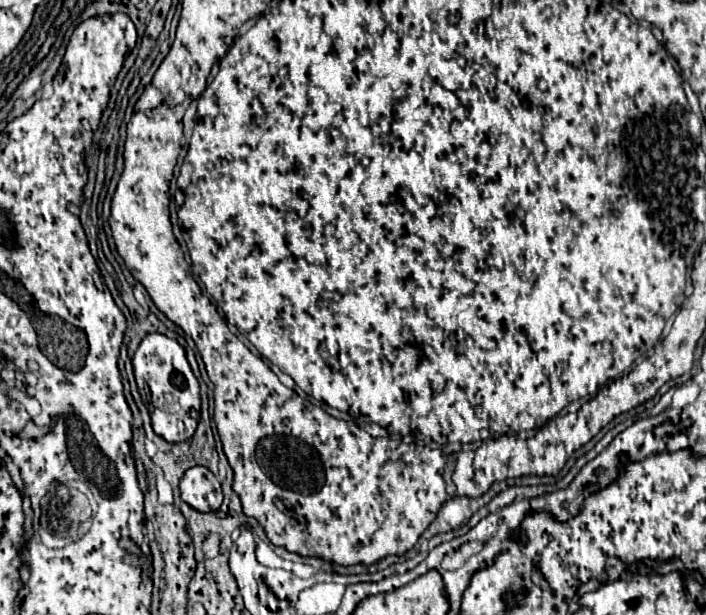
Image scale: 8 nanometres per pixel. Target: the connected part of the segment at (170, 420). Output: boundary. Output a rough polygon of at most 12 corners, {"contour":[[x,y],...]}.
{"contour":[[148,334],[132,358],[154,432],[172,444],[198,426],[200,384],[184,348]]}

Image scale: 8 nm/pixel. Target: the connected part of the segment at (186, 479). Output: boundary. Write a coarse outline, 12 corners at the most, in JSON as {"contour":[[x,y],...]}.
{"contour":[[194,466],[180,480],[180,494],[198,512],[222,504],[218,478]]}

